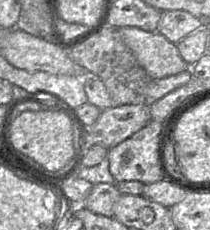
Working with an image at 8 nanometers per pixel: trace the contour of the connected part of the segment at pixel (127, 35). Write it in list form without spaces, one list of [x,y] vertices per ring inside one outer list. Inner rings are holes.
[[[121,27],[119,35],[136,57],[138,63],[152,78],[165,78],[189,70],[175,43],[158,31],[138,27]]]

